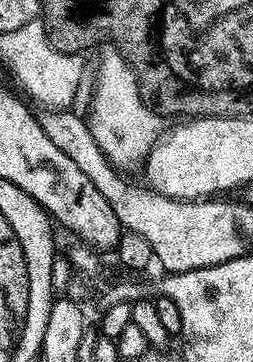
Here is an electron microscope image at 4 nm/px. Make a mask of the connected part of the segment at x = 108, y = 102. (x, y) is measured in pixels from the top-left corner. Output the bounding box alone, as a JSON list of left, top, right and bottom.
[89,52,159,168]

